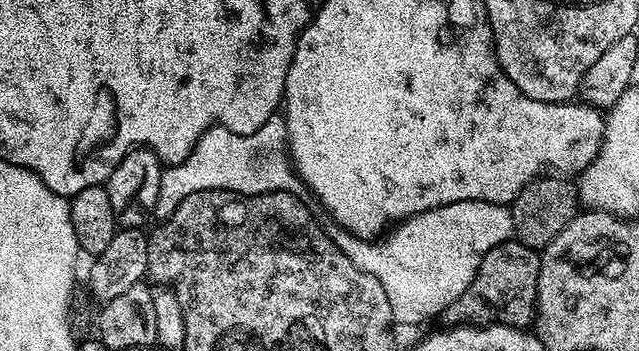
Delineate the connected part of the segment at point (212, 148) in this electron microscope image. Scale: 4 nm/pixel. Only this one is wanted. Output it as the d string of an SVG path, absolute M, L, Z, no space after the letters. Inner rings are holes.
M274 114L253 133L237 133L221 126L207 130L187 159L162 170L156 207L152 212L154 218L159 221L169 218L183 199L203 190L230 190L241 196L279 192L300 194L304 185L289 156L284 116Z

